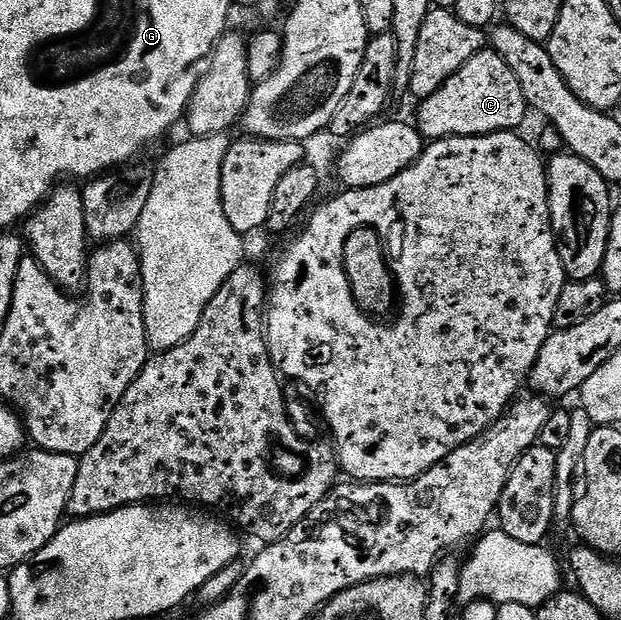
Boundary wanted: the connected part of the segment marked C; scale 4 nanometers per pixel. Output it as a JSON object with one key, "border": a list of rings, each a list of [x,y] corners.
{"border":[[[491,50],[474,54],[454,78],[450,78],[430,98],[419,101],[414,123],[425,141],[444,140],[447,136],[485,136],[491,132],[519,129],[524,115],[529,115],[528,99],[522,94],[514,70]]]}

